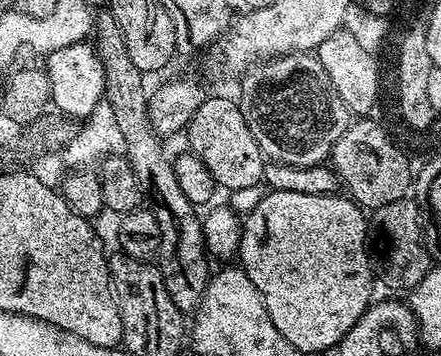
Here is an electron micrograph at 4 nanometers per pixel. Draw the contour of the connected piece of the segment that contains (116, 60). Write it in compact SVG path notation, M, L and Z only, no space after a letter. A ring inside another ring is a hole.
M112 20L98 21L95 26L95 46L105 63L105 97L113 109L112 125L123 143L124 153L129 165L137 173L137 178L159 198L155 204L155 213L159 220L161 247L155 259L161 274L165 277L165 287L175 300L182 315L189 316L201 305L201 297L211 277L209 270L210 255L205 248L203 218L198 207L179 188L179 180L173 171L173 162L164 154L161 147L162 137L148 121L148 102L150 95L145 90L146 75L127 56L127 44L119 24ZM148 142L148 146L145 143ZM198 214L198 215L197 215Z

